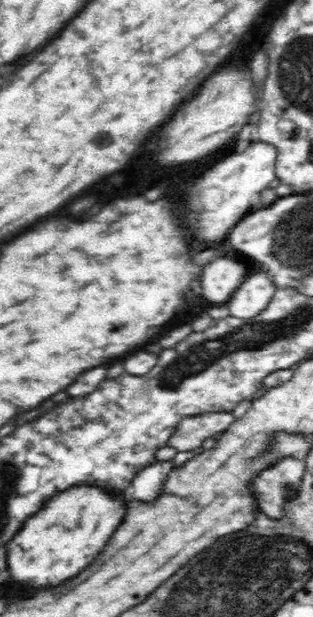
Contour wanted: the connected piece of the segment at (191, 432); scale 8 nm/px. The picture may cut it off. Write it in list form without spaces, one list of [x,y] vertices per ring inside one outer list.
[[[219,412],[218,414],[201,414],[183,419],[175,434],[167,441],[167,446],[177,451],[193,451],[201,448],[206,439],[217,433],[224,433],[236,421],[232,412]]]

